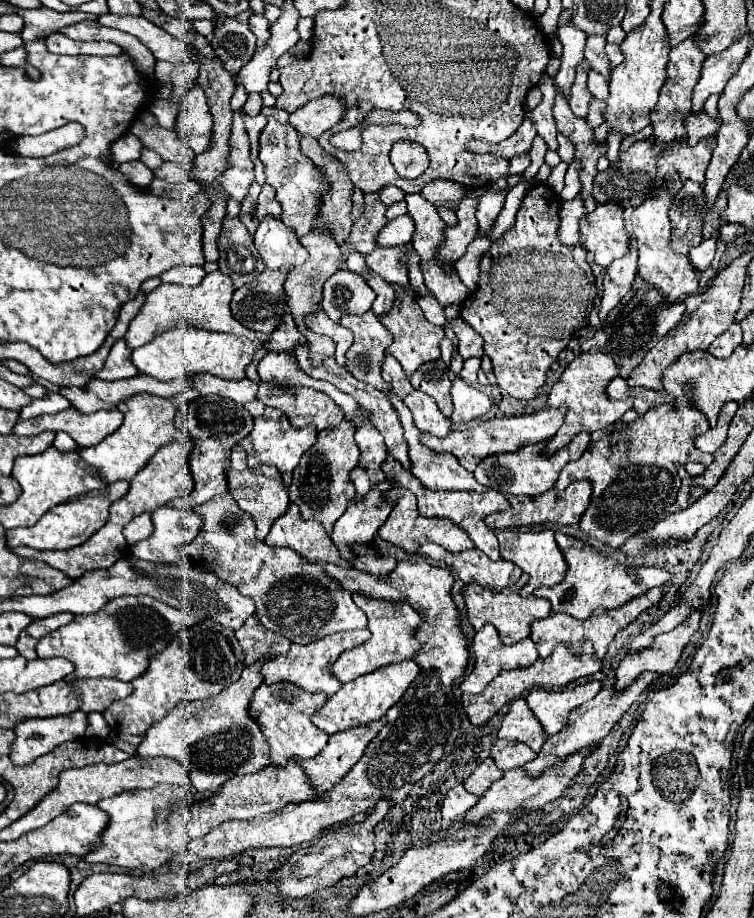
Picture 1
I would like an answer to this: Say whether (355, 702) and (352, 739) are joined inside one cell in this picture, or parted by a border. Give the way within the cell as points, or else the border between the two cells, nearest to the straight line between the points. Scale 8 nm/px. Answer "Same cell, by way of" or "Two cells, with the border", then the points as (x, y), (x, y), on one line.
Two cells, with the border (329, 736), (340, 731), (353, 729), (354, 727), (367, 726), (372, 721), (385, 716)

